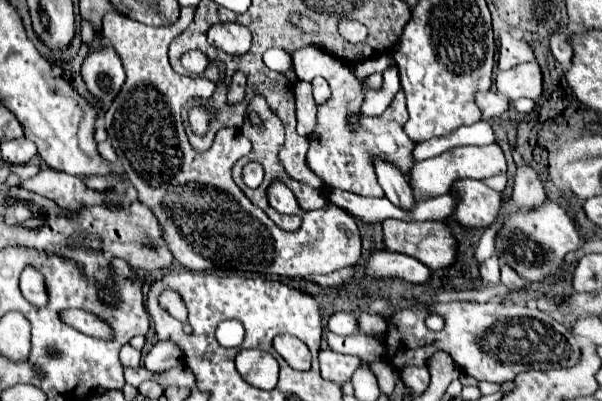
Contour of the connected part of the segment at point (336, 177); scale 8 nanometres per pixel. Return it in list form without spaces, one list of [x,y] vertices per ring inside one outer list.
[[[300,48],[292,54],[292,58],[294,58],[296,74],[294,70],[283,74],[291,84],[294,84],[297,79],[311,82],[315,75],[318,75],[326,78],[326,82],[332,88],[332,96],[324,104],[318,106],[318,124],[316,124],[316,130],[312,132],[312,156],[306,156],[310,170],[314,170],[324,180],[324,184],[330,188],[348,190],[358,196],[378,196],[378,198],[384,196],[376,180],[374,166],[370,164],[370,156],[376,154],[376,156],[390,160],[392,164],[398,164],[398,168],[404,174],[410,170],[410,164],[414,164],[414,158],[412,158],[414,142],[402,130],[404,122],[408,120],[404,92],[400,90],[390,102],[390,106],[380,116],[370,116],[370,118],[362,116],[360,128],[358,132],[354,132],[348,126],[348,116],[354,112],[360,112],[366,90],[382,88],[382,74],[368,76],[366,82],[360,82],[358,78],[352,76],[346,62],[338,60],[336,56],[322,54],[320,50]]]

